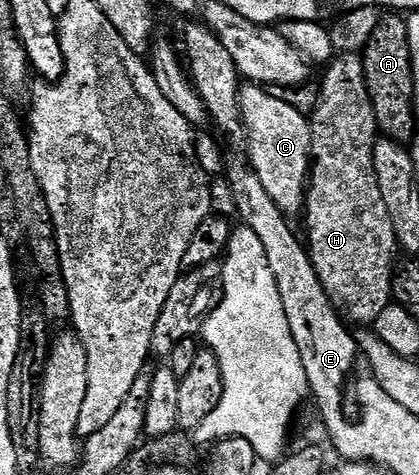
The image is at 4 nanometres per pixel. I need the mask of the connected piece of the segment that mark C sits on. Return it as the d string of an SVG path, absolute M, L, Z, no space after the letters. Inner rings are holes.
M246 82L239 87L240 110L246 127L244 147L250 151L249 167L264 182L268 198L276 202L281 212L287 217L303 211L308 191L310 174L310 122L304 113L294 110L287 102L282 102L267 92L261 84Z

